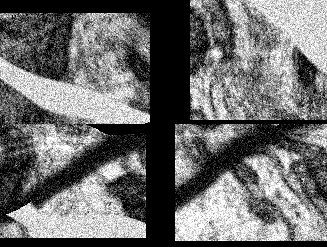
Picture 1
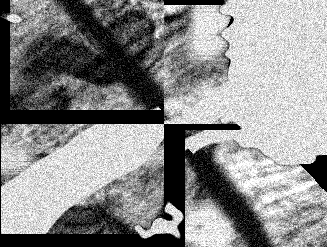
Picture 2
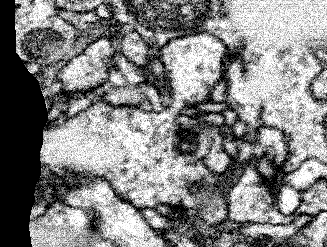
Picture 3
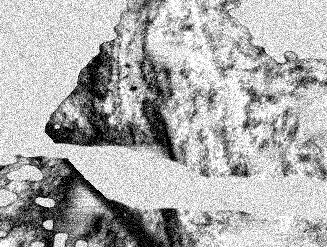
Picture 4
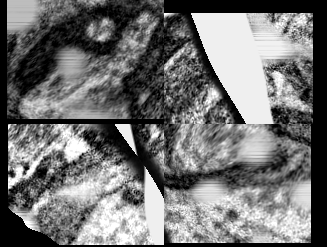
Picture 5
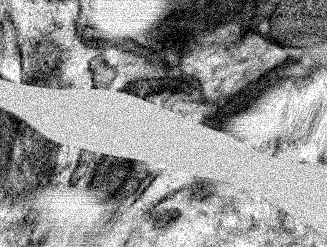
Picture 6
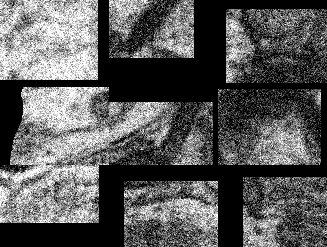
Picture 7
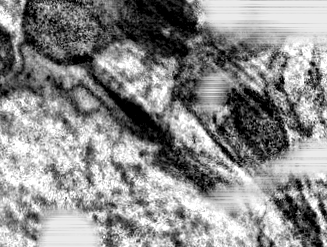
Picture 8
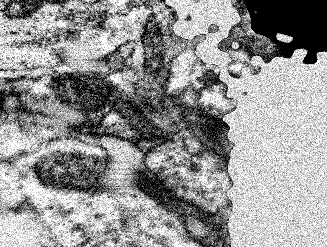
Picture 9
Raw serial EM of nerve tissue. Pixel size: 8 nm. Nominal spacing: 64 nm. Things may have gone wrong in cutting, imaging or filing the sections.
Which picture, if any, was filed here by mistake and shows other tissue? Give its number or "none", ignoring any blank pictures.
3

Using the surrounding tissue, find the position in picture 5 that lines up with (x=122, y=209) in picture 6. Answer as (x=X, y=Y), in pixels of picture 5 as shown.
(x=103, y=164)

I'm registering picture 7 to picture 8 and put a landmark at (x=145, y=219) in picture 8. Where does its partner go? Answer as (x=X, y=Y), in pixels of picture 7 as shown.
(x=62, y=19)

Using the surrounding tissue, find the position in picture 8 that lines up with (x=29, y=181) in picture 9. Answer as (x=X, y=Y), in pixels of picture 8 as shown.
(x=226, y=211)

